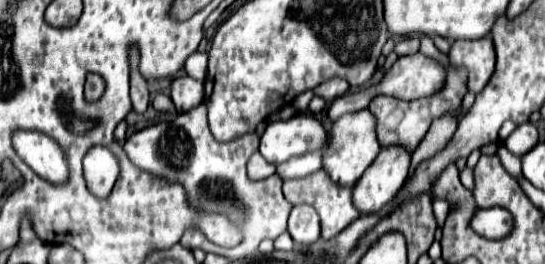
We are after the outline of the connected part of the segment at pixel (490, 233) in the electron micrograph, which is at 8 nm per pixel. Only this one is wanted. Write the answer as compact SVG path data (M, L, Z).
M502 207L478 209L470 219L470 229L486 239L504 239L512 231L512 215Z

